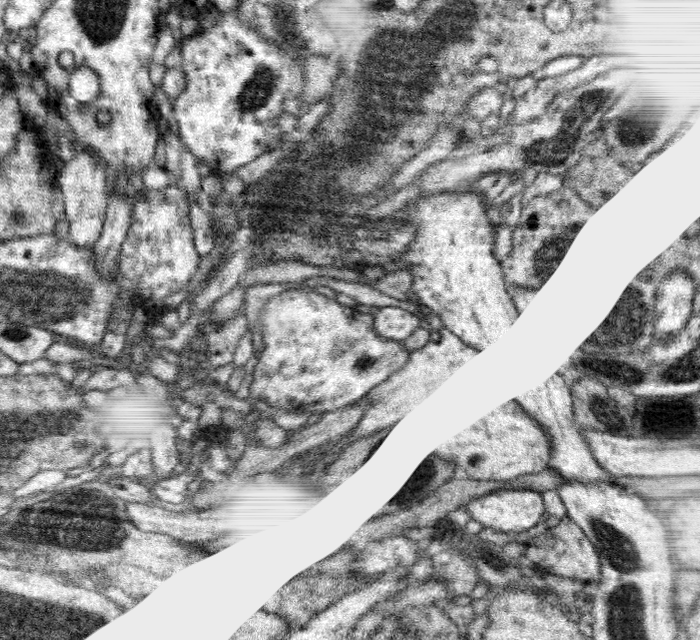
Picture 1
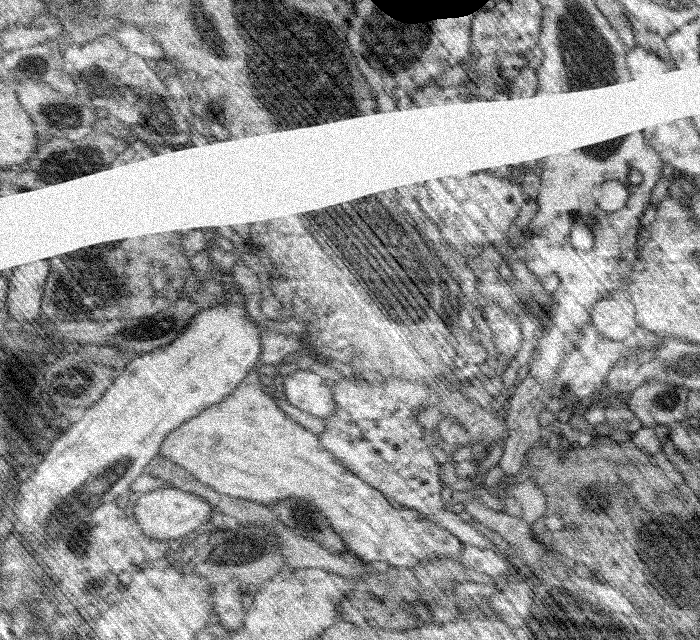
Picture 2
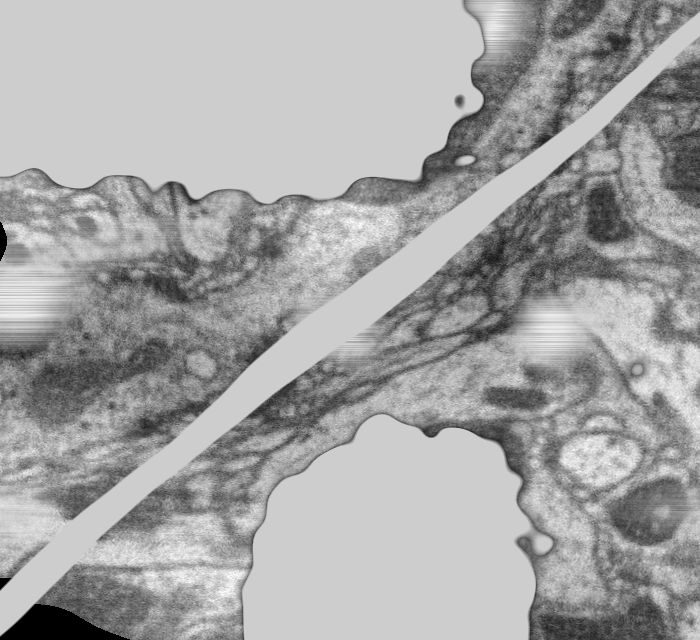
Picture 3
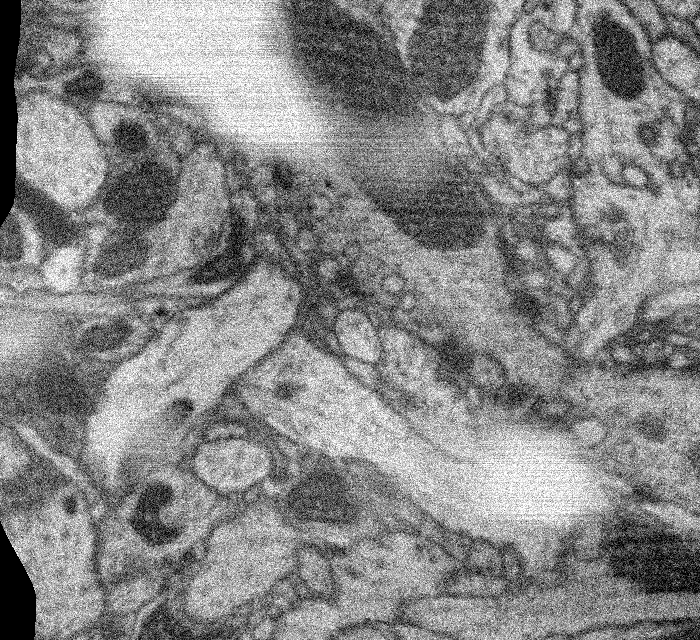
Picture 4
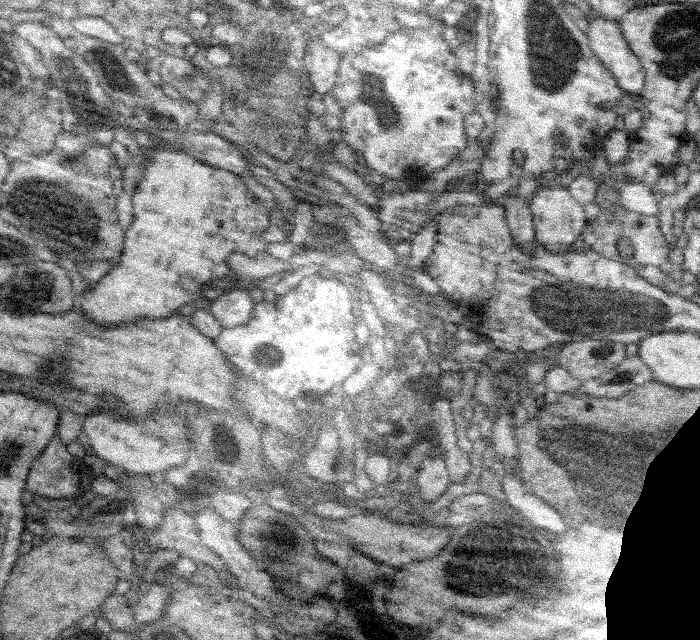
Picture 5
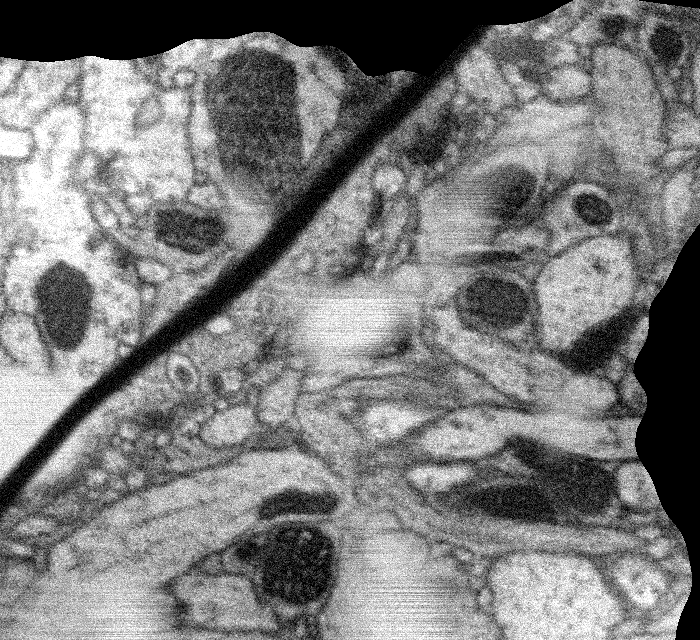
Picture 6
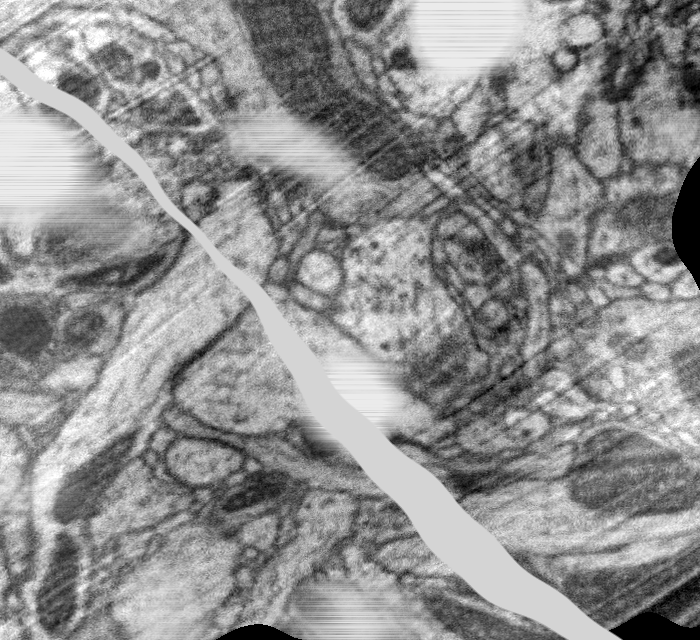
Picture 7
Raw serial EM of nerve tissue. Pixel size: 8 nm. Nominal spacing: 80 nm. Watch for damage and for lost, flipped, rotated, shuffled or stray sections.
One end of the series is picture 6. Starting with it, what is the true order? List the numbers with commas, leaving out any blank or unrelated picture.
6, 3, 4, 2, 7, 1, 5

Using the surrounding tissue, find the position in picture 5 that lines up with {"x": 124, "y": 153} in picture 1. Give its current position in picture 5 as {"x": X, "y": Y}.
{"x": 515, "y": 184}

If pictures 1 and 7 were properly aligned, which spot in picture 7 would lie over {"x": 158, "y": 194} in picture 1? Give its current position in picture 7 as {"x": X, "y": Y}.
{"x": 508, "y": 127}

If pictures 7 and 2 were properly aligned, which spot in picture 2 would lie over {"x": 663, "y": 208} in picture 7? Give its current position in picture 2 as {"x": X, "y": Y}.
{"x": 670, "y": 361}

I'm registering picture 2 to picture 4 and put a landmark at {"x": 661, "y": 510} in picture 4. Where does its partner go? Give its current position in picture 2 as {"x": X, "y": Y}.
{"x": 605, "y": 596}

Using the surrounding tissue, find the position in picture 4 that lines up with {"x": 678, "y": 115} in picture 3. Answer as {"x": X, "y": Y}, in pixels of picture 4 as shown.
{"x": 174, "y": 124}

